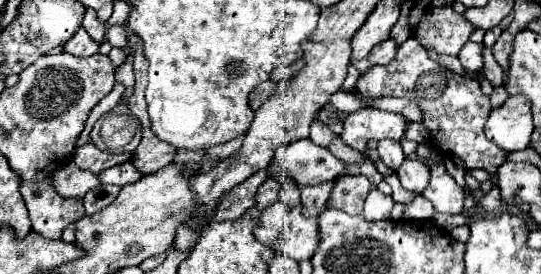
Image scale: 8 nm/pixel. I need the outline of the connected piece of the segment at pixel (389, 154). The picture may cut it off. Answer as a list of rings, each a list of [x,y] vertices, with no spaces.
[[[380,139],[376,149],[378,149],[378,153],[380,153],[382,163],[388,165],[392,171],[396,171],[398,165],[404,161],[404,153],[402,153],[400,141],[394,141],[394,139]]]

